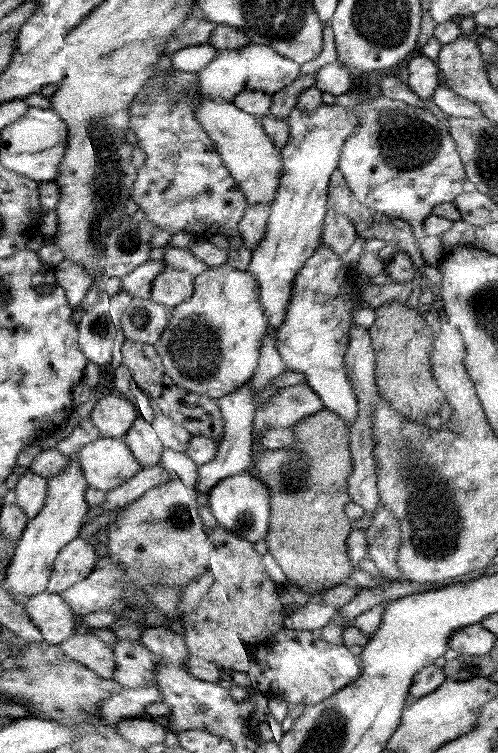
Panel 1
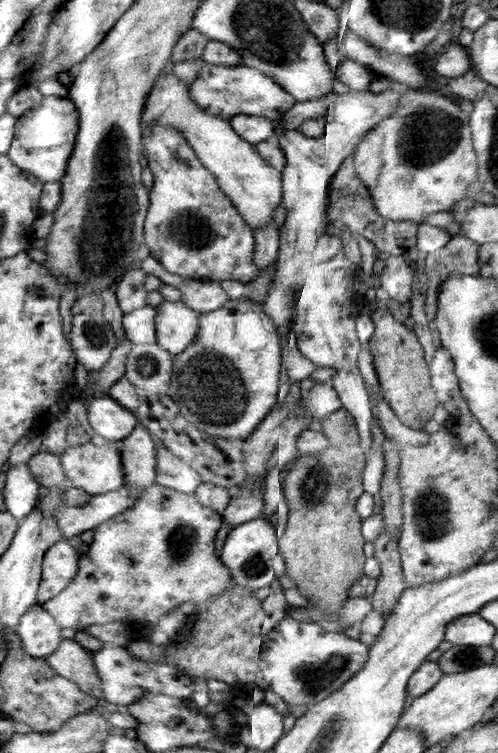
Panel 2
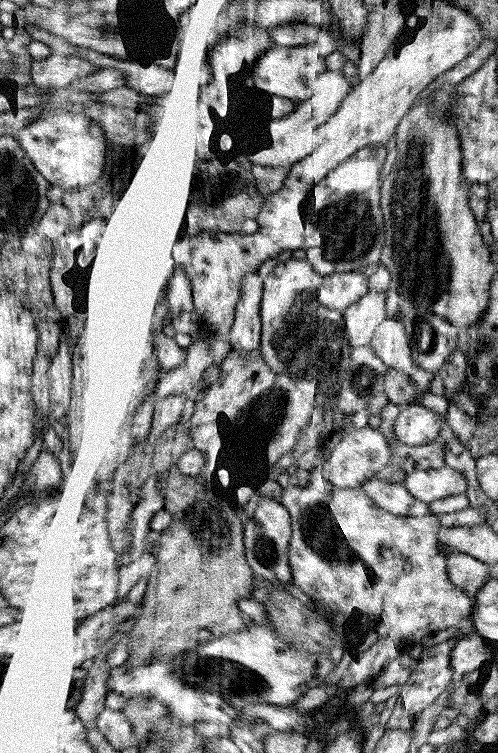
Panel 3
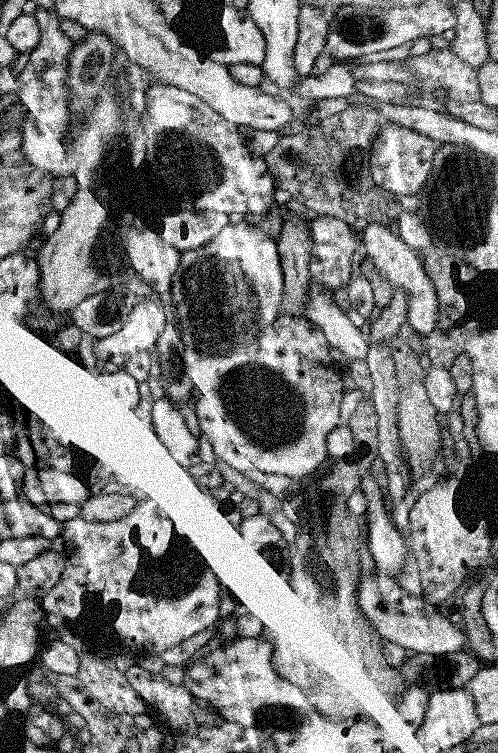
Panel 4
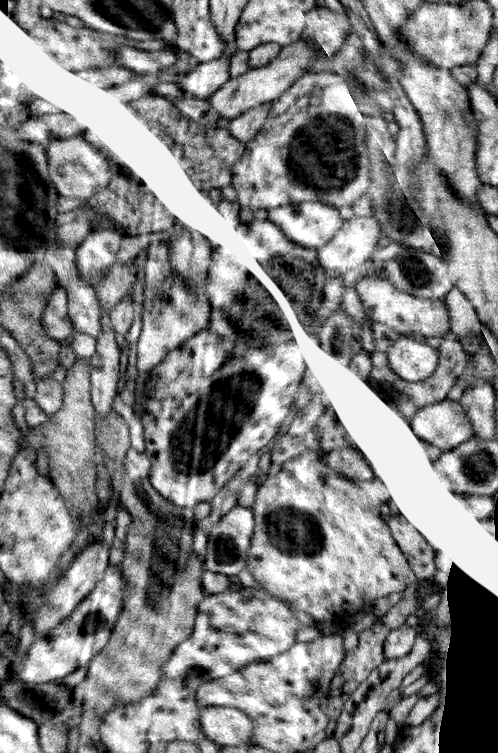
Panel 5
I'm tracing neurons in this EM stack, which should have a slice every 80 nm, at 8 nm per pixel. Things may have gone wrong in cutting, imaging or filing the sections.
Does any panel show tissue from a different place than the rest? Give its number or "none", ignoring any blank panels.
none

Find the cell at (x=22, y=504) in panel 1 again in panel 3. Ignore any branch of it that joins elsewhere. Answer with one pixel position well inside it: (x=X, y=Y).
(x=495, y=475)

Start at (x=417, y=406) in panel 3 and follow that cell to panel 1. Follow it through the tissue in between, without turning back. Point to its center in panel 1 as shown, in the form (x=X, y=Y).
(x=112, y=417)

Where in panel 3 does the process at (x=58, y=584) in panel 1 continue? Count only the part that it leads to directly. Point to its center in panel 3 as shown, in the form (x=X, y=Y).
(x=470, y=575)

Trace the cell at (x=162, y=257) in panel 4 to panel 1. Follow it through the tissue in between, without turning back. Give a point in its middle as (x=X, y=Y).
(x=171, y=287)

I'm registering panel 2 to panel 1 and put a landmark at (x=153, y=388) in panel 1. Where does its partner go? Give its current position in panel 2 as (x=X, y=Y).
(x=164, y=432)

